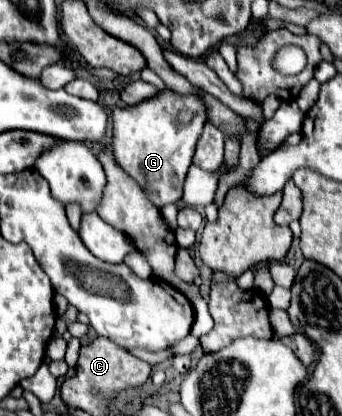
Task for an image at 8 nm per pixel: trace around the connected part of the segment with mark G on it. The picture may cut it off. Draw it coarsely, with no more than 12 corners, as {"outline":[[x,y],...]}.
{"outline":[[199,95],[113,111],[113,155],[161,209],[207,123]]}

